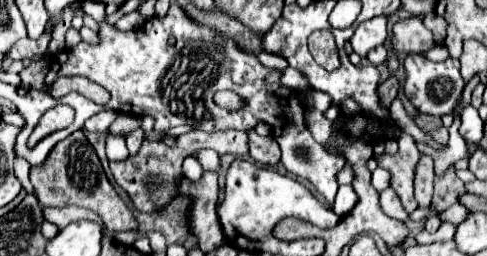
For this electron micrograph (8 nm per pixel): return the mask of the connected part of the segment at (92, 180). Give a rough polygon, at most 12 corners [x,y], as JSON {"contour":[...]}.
{"contour":[[82,130],[30,170],[40,206],[88,208],[138,230]]}

